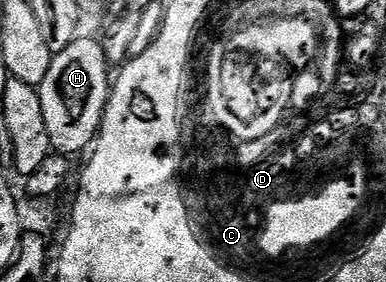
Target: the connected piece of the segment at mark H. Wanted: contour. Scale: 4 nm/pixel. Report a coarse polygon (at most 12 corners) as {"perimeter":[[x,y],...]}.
{"perimeter":[[76,37],[37,89],[52,151],[94,143],[109,93],[102,45]]}

